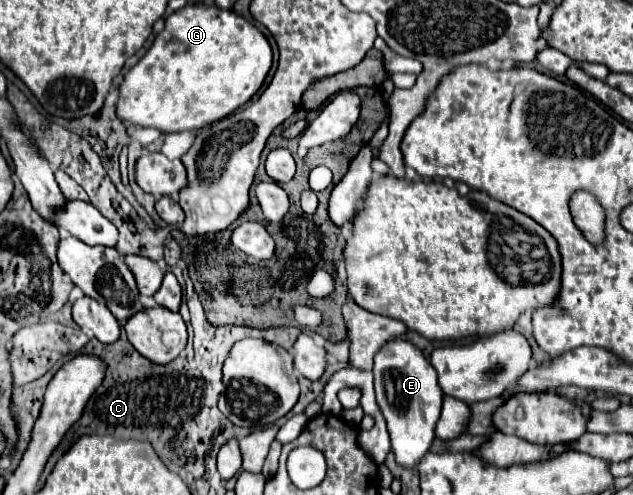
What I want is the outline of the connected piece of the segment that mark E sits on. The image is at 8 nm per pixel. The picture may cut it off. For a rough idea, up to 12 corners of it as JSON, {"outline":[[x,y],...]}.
{"outline":[[415,345],[377,353],[377,403],[395,461],[417,471],[443,391]]}

